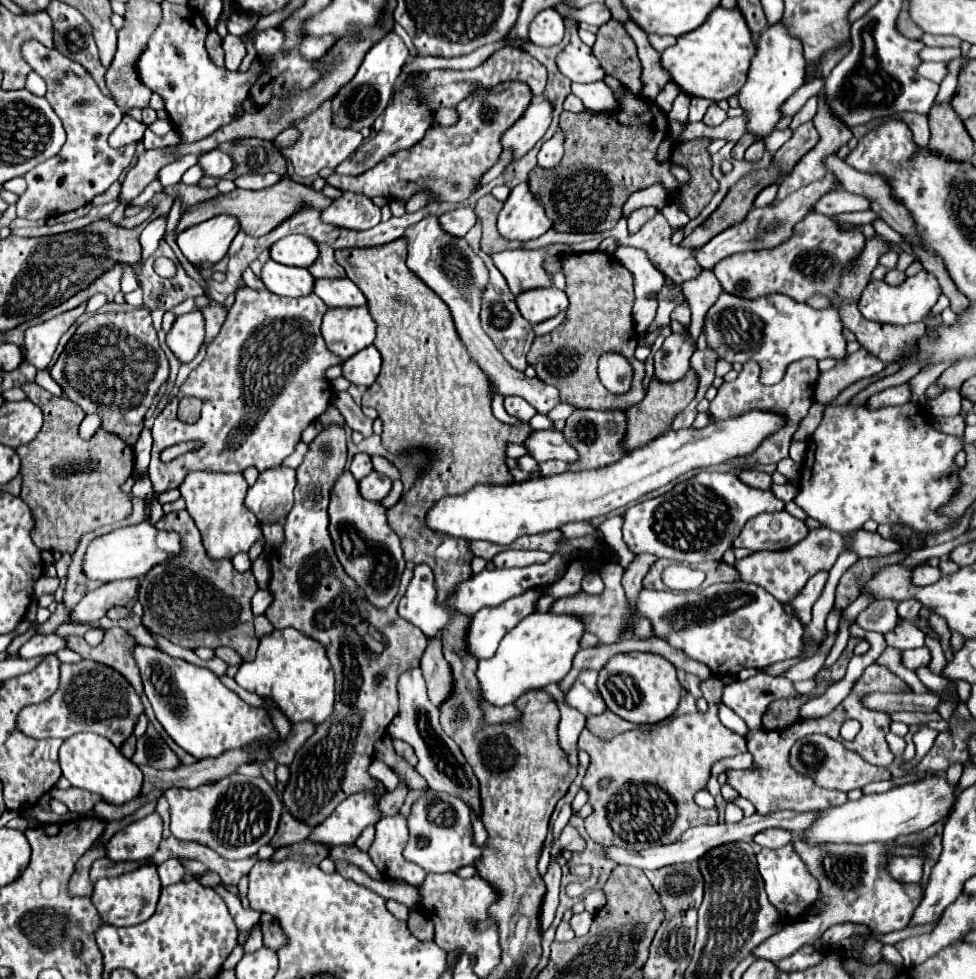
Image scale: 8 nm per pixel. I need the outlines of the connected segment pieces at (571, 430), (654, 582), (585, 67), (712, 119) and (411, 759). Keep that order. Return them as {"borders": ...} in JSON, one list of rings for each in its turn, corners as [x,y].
{"borders":[[[[578,409],[566,419],[566,425],[562,431],[566,443],[570,443],[578,451],[578,461],[574,461],[574,463],[556,461],[556,459],[544,461],[544,463],[538,463],[538,473],[552,475],[552,473],[564,473],[564,471],[576,471],[576,469],[598,469],[598,467],[610,465],[624,455],[624,451],[620,449],[620,441],[624,437],[624,431],[626,431],[626,415],[622,411]]],[[[658,559],[658,561],[648,569],[648,573],[646,573],[644,581],[642,581],[644,589],[668,589],[668,587],[662,583],[662,579],[660,579],[660,573],[662,573],[662,569],[664,569],[668,563],[670,563],[670,561],[666,561],[666,559]]],[[[566,15],[566,25],[570,29],[572,41],[570,45],[558,55],[556,63],[558,69],[576,83],[592,83],[592,81],[600,81],[604,77],[604,71],[598,63],[598,59],[594,57],[592,49],[588,45],[584,45],[578,37],[578,23],[574,21],[572,15]]],[[[712,103],[712,105],[708,107],[706,115],[704,115],[704,123],[706,123],[706,125],[710,125],[710,127],[720,125],[724,119],[726,119],[726,111],[722,111],[716,103]]],[[[394,741],[394,751],[396,751],[396,755],[400,755],[402,759],[406,759],[412,767],[417,765],[418,758],[416,753],[414,753],[414,749],[412,749],[408,743],[404,743],[404,741]]]]}

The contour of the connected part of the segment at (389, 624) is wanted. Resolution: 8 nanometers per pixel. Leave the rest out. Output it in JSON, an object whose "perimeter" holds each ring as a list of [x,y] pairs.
{"perimeter":[[[332,423],[324,427],[322,433],[308,445],[304,461],[296,469],[296,475],[298,475],[298,485],[294,489],[296,501],[284,523],[286,541],[268,559],[270,573],[272,573],[268,591],[272,595],[272,603],[264,615],[274,625],[274,629],[294,627],[306,637],[322,643],[326,647],[326,655],[336,675],[334,713],[322,725],[318,725],[316,733],[296,751],[296,757],[290,763],[290,779],[282,793],[284,797],[282,801],[288,813],[310,827],[316,827],[326,817],[330,817],[334,809],[348,795],[358,793],[362,789],[370,789],[370,785],[378,785],[378,789],[384,789],[380,781],[368,775],[368,765],[372,763],[372,757],[374,757],[374,745],[376,741],[384,737],[390,721],[398,713],[398,689],[396,689],[398,677],[404,671],[420,665],[422,653],[426,651],[426,643],[428,643],[428,637],[418,627],[410,625],[396,613],[398,601],[412,579],[412,571],[406,569],[402,573],[402,587],[400,587],[400,593],[394,597],[394,601],[386,609],[376,609],[374,605],[370,605],[370,601],[366,599],[358,583],[344,571],[344,567],[340,565],[334,553],[334,543],[328,535],[328,513],[326,513],[328,491],[330,491],[330,485],[334,485],[338,473],[342,473],[344,465],[346,465],[346,431],[342,425]]]}

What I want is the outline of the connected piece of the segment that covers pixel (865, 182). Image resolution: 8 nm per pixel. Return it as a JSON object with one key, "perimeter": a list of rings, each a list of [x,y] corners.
{"perimeter":[[[836,153],[824,157],[824,167],[832,175],[836,175],[836,179],[844,185],[848,193],[866,197],[870,201],[870,209],[878,213],[896,233],[914,237],[914,221],[908,209],[904,209],[902,203],[896,203],[890,197],[890,187],[880,177],[870,177],[866,173],[850,169],[844,161],[840,161]]]}

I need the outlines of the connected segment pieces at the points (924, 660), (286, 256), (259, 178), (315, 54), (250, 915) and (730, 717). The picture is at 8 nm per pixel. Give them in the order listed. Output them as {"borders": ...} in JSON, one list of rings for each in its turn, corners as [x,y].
{"borders":[[[[928,647],[910,649],[910,651],[904,651],[904,653],[902,653],[902,663],[904,663],[908,669],[912,669],[912,671],[916,671],[916,669],[920,669],[920,667],[928,667],[930,661],[932,661],[932,655],[930,655]]],[[[288,235],[280,241],[276,241],[270,249],[270,255],[274,261],[282,265],[294,265],[294,267],[310,267],[320,251],[314,239],[306,235]]],[[[266,173],[266,175],[242,175],[242,177],[236,177],[236,187],[242,187],[242,189],[264,189],[264,187],[270,187],[274,185],[276,181],[280,181],[280,175],[276,173]]],[[[306,37],[302,41],[302,55],[310,57],[310,61],[322,57],[328,49],[330,49],[330,37],[326,37],[326,41],[318,41],[316,37]]],[[[216,885],[214,891],[224,899],[226,907],[228,907],[228,911],[230,911],[234,923],[236,923],[236,927],[240,929],[242,933],[248,933],[248,931],[252,929],[252,925],[260,921],[260,915],[262,915],[262,913],[258,913],[258,911],[254,911],[254,909],[244,909],[242,903],[240,903],[240,899],[238,899],[236,895],[228,893],[224,887]]],[[[718,705],[718,717],[720,717],[720,721],[722,721],[728,729],[740,733],[742,737],[746,735],[746,723],[744,723],[744,721],[742,721],[730,707],[726,707],[726,705]]]]}

